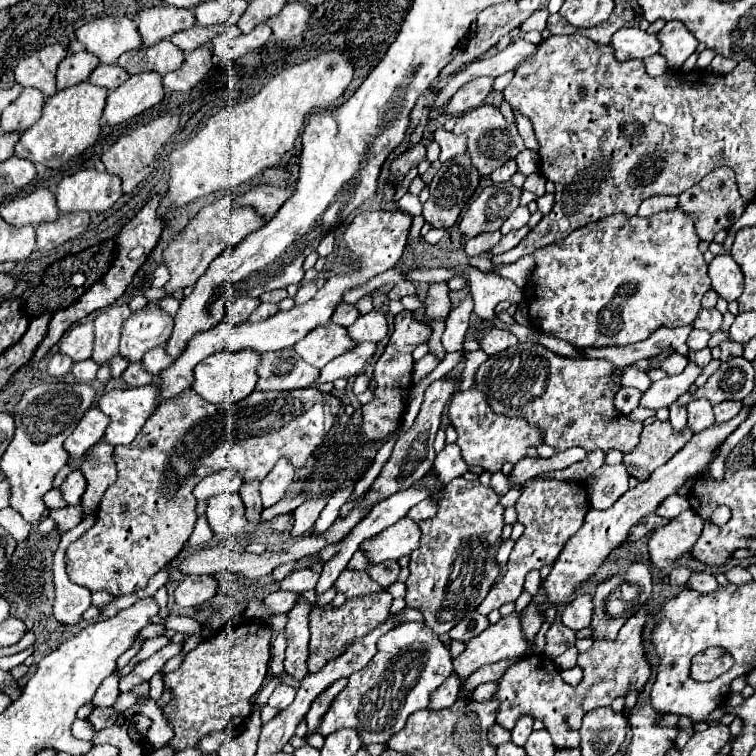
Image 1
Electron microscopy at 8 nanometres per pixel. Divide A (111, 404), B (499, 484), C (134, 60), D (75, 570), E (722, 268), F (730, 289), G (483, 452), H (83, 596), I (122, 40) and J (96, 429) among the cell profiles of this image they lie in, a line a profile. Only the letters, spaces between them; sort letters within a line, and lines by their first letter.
A
B
C
D
E F
G
H
I
J

